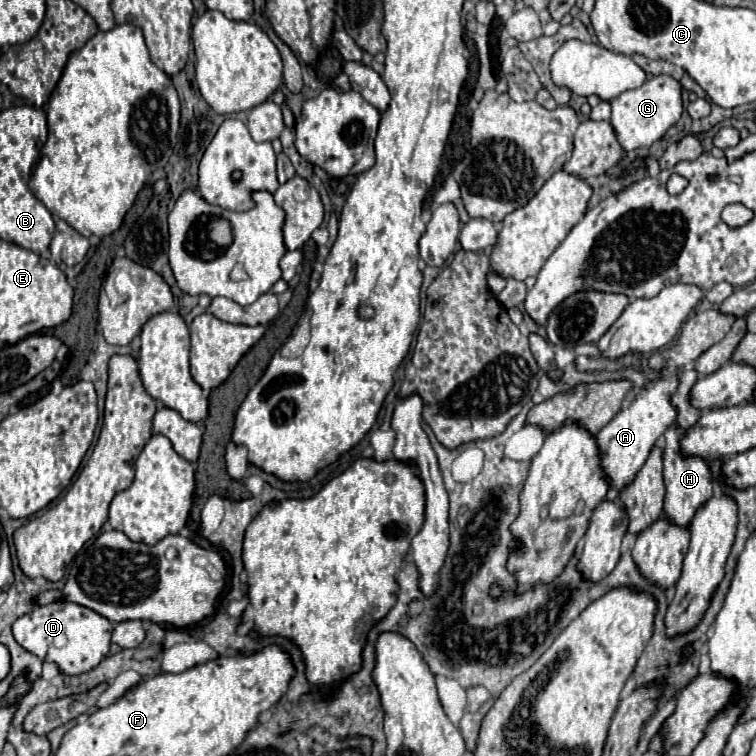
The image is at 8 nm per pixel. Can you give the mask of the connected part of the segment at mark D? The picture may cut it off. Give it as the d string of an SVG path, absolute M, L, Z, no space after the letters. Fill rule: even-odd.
M61 599L49 605L39 605L31 613L19 617L13 623L13 637L23 649L41 661L55 663L61 673L81 675L95 669L99 661L109 653L113 627L115 625L103 615Z

